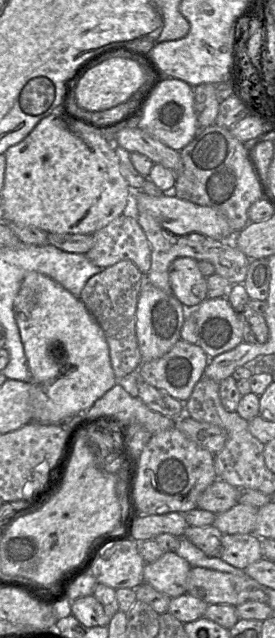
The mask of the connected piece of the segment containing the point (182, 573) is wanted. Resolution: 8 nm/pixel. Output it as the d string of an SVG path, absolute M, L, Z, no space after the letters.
M165 552L155 562L145 563L144 582L170 598L176 598L187 592L187 576L191 568L176 552Z

